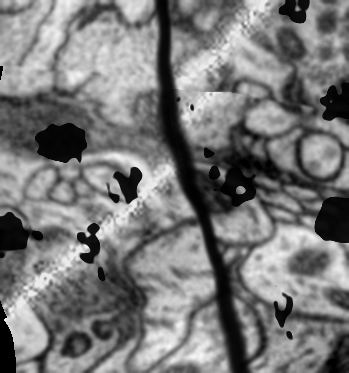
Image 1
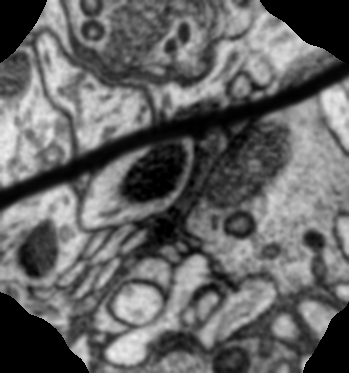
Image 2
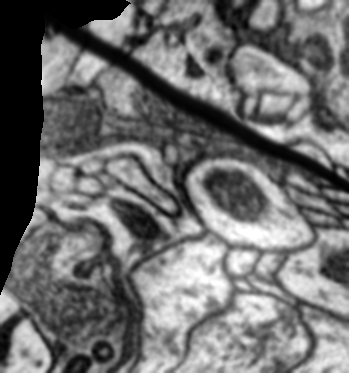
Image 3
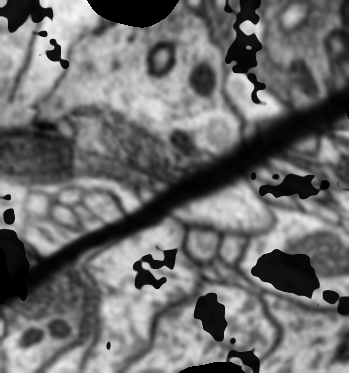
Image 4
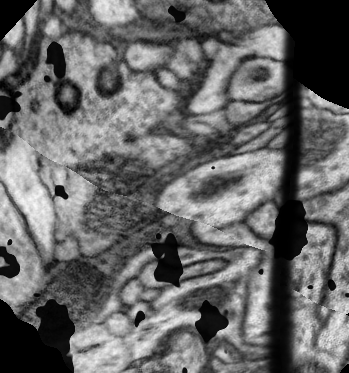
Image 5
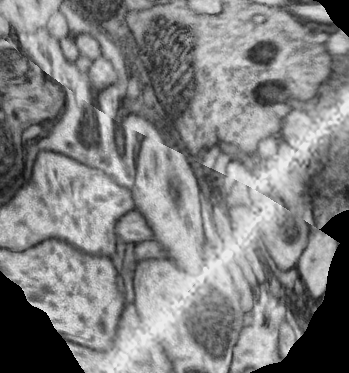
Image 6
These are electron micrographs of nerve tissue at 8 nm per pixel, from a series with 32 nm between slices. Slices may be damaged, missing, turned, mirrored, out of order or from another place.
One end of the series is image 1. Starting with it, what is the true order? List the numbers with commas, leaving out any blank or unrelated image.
1, 2, 3, 4, 5, 6

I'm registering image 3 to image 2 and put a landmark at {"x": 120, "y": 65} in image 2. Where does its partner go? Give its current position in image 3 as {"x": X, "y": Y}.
{"x": 118, "y": 309}

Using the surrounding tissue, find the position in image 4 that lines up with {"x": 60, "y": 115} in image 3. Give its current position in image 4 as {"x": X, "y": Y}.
{"x": 34, "y": 146}

